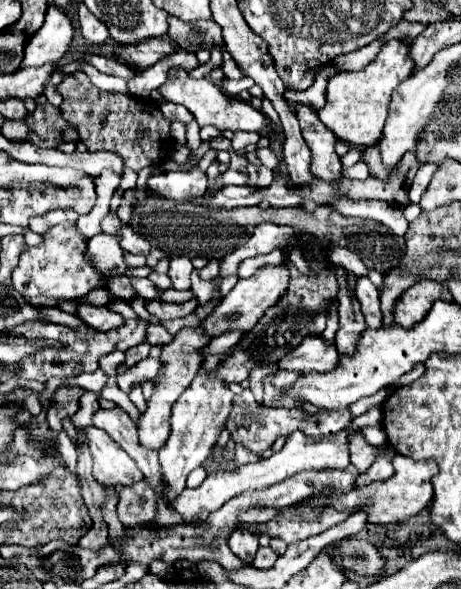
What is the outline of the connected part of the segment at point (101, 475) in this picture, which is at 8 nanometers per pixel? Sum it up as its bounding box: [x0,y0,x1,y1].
[85,426,143,486]

